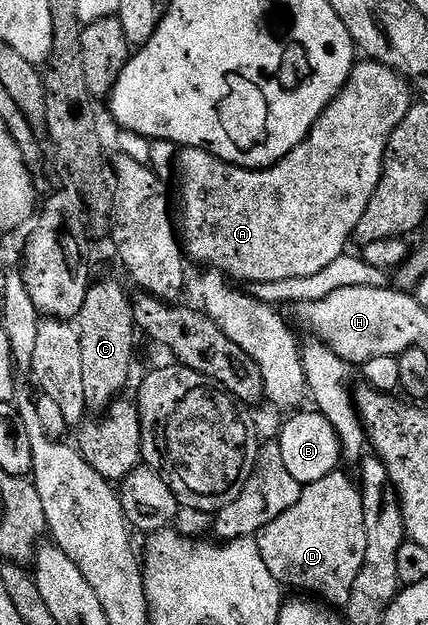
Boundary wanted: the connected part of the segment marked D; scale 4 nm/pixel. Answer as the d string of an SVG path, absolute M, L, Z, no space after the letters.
M333 471L328 477L309 484L303 490L300 501L296 501L288 513L280 513L280 517L267 525L256 539L260 557L264 565L268 565L268 573L272 573L277 583L286 589L295 587L298 590L295 592L309 593L338 609L345 608L352 597L352 585L356 585L356 577L360 577L360 569L364 565L364 549L368 549L362 493L359 484L355 480L353 483L344 471Z

